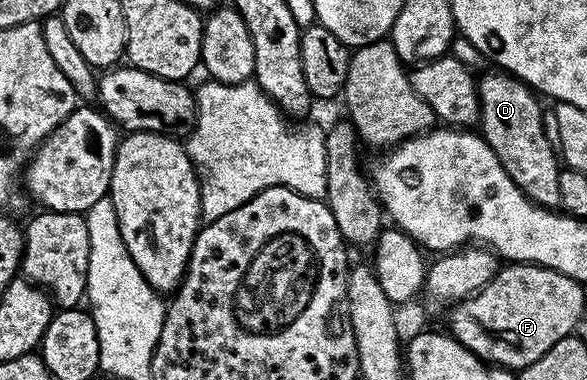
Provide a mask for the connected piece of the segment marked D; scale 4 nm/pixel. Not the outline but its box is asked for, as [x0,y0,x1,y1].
[477,70,562,209]

